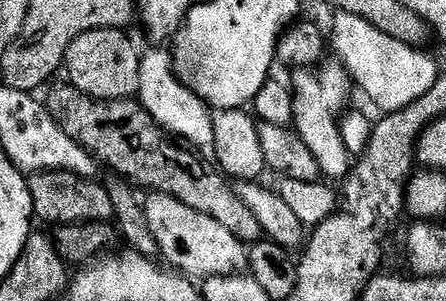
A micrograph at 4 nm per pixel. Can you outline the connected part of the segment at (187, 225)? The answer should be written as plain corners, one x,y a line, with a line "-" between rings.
158,191
146,194
143,206
147,225
155,237
155,245
159,245
161,250
160,258
172,270
194,280
204,281
220,275
239,275
248,268
249,252
246,244
240,243
235,233
219,225
219,221

